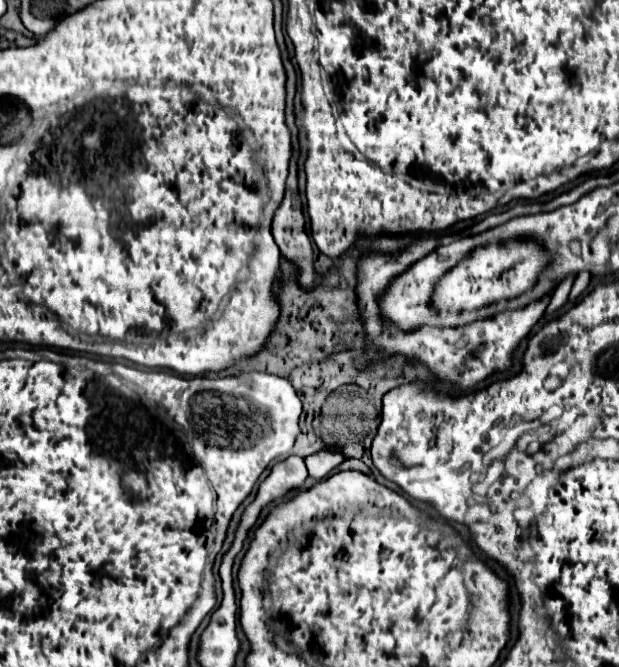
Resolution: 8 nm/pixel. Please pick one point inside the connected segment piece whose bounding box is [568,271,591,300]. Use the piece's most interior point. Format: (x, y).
(581, 282)

